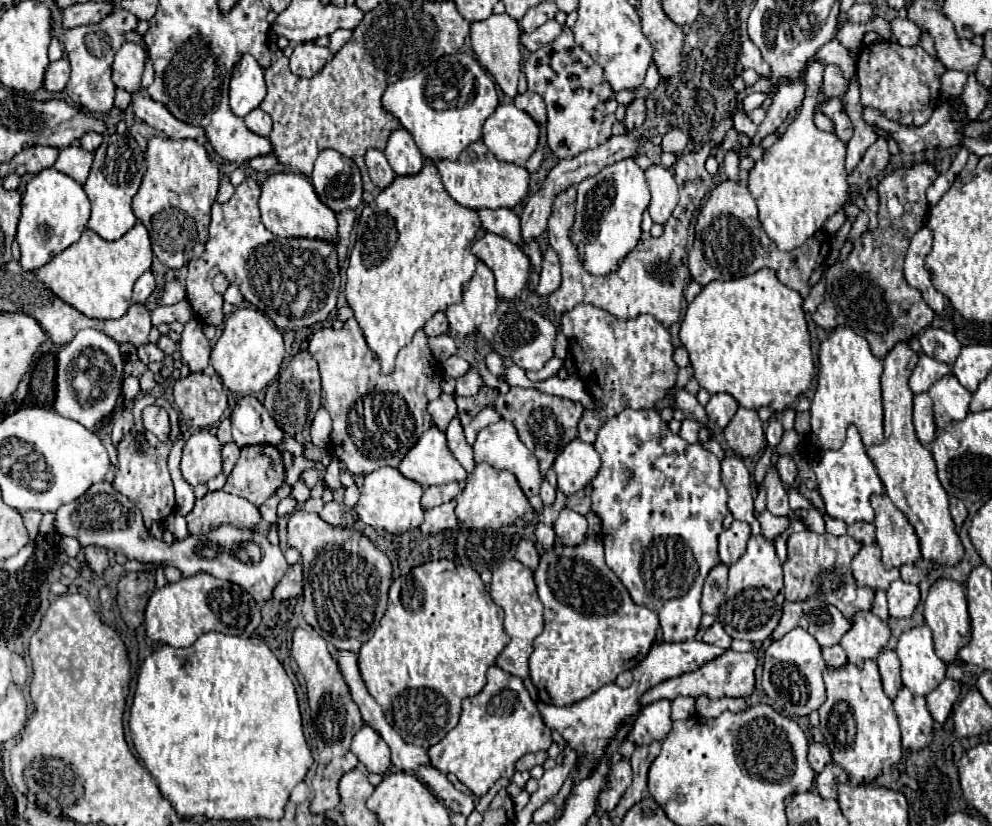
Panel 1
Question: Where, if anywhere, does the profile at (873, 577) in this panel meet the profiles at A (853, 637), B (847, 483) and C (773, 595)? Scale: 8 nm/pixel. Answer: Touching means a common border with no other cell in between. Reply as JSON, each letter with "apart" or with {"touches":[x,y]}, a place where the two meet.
{"A":"apart","B":"apart","C":"apart"}

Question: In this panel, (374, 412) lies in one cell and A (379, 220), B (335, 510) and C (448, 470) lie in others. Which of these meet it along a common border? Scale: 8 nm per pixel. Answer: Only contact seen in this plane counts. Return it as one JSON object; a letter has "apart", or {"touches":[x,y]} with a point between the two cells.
{"A":{"touches":[374,351]},"B":"apart","C":{"touches":[414,444]}}

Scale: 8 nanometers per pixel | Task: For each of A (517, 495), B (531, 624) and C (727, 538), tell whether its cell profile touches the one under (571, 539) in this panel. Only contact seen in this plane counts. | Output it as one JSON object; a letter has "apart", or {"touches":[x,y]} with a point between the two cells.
{"A":"apart","B":"apart","C":"apart"}

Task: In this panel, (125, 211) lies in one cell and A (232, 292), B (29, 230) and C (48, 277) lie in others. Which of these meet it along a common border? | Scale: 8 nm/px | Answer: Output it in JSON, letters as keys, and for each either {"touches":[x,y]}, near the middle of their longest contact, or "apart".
{"A":"apart","B":{"touches":[89,204]},"C":{"touches":[109,239]}}

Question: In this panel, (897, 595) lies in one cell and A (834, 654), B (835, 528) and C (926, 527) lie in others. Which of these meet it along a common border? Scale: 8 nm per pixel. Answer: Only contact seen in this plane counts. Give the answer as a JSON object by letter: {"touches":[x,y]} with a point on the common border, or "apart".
{"A":"apart","B":"apart","C":"apart"}

